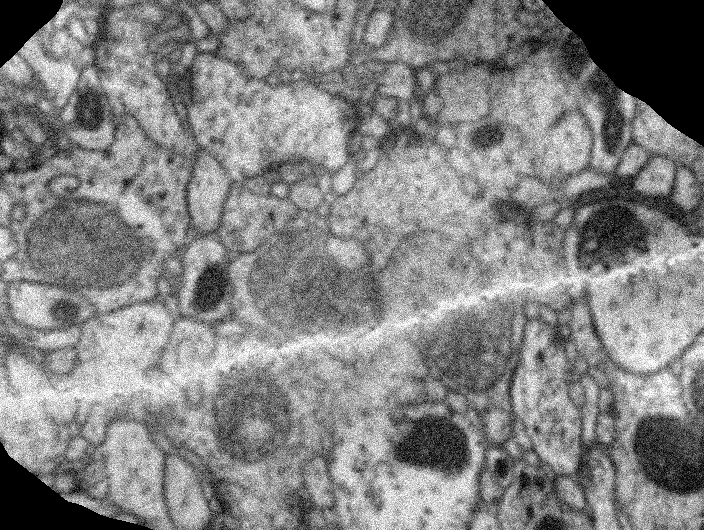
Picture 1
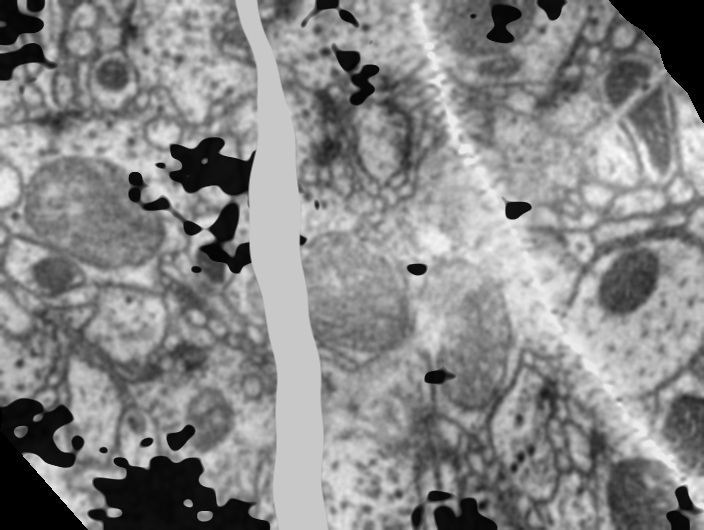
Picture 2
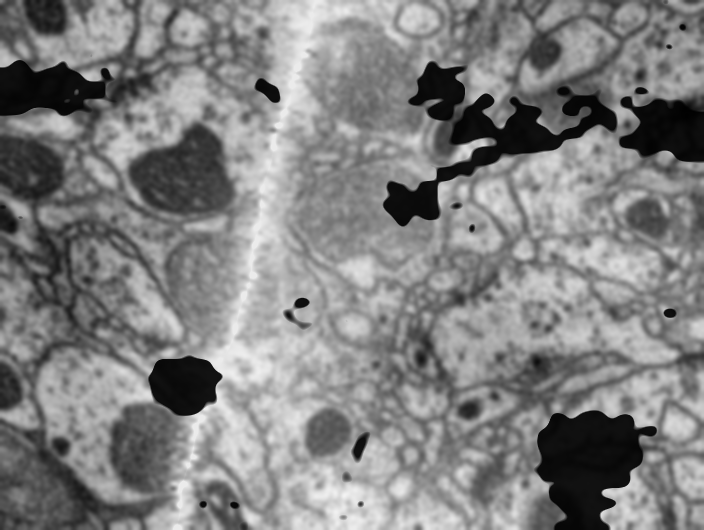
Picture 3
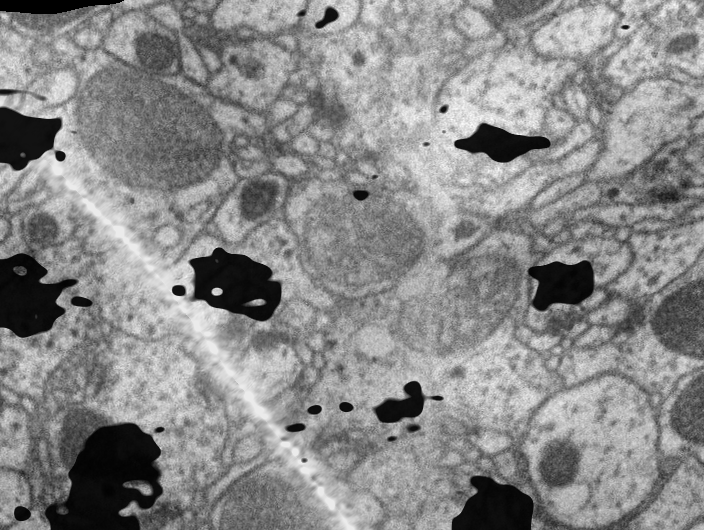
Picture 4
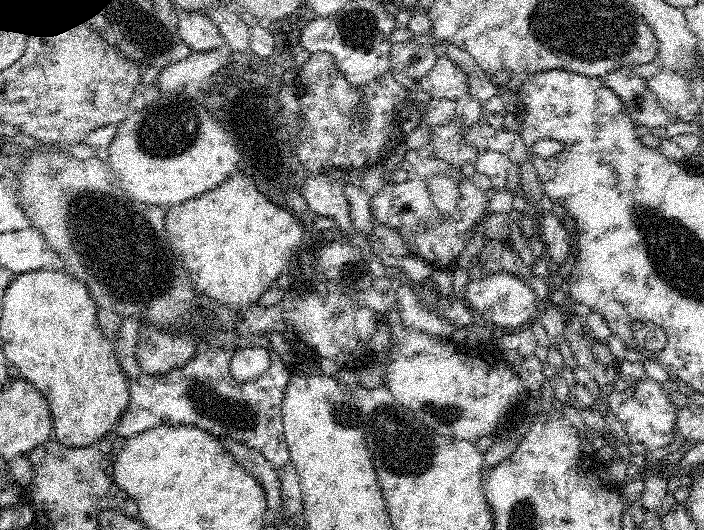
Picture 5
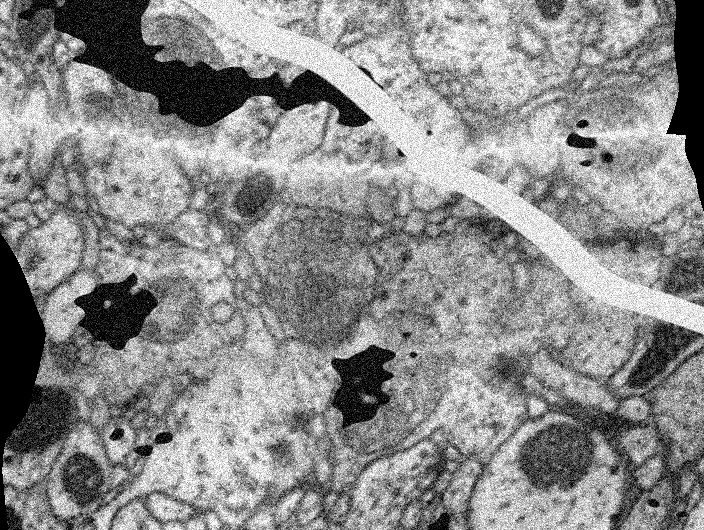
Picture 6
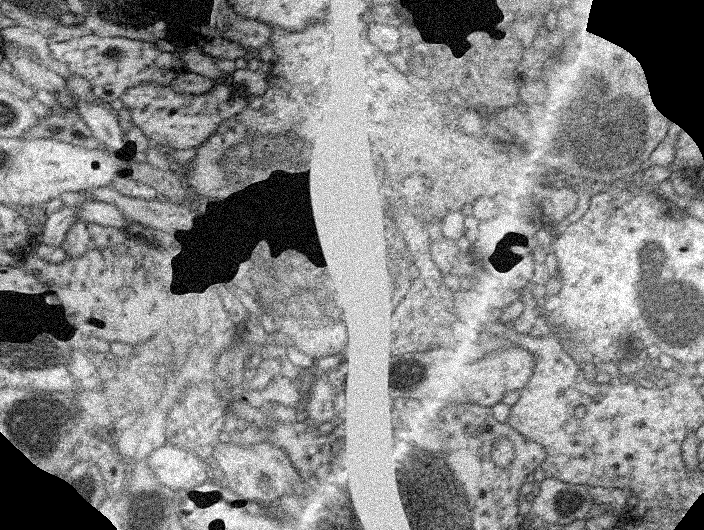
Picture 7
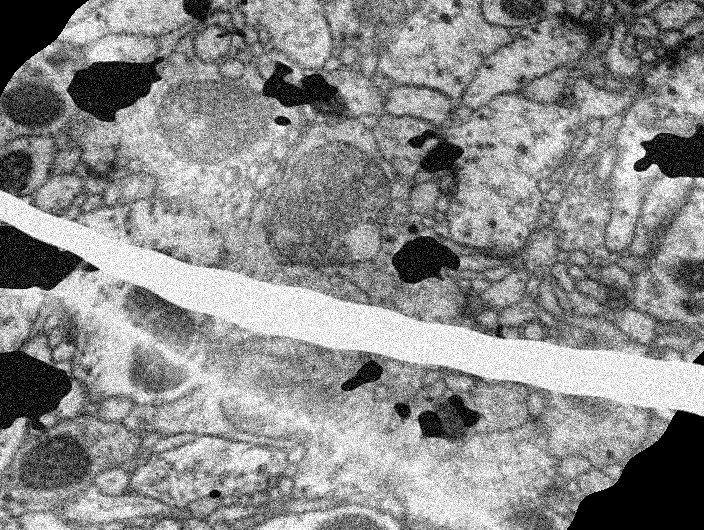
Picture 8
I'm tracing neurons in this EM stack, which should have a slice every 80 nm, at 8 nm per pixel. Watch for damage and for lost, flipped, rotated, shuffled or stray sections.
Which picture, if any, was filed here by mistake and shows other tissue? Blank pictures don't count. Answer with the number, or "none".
5

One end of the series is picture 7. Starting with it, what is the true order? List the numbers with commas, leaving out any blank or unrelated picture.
7, 4, 2, 6, 1, 8, 3

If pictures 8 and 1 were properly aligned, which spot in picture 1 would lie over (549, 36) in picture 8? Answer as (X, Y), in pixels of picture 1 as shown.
(118, 80)

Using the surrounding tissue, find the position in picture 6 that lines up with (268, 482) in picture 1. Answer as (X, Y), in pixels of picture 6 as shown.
(132, 360)

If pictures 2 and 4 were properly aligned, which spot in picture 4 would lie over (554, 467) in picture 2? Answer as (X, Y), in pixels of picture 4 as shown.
(620, 276)

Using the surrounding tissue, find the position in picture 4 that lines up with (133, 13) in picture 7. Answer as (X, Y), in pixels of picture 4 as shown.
(676, 309)

